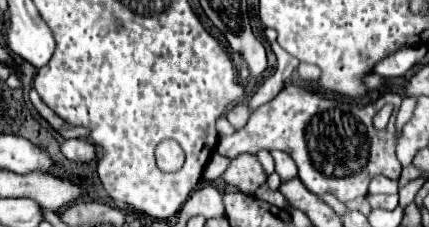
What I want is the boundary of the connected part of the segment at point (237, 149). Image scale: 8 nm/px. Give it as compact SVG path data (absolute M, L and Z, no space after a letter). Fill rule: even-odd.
M297 86L297 88L283 88L281 94L259 106L245 128L241 128L239 132L231 134L231 136L223 136L219 138L221 140L221 148L217 144L217 152L221 156L227 156L227 158L235 158L243 152L247 154L255 154L259 150L283 150L287 154L291 154L291 158L295 160L297 168L299 168L299 178L301 182L317 196L325 194L325 192L331 192L337 196L337 200L341 202L347 202L351 198L357 198L357 196L365 196L367 194L367 186L369 186L369 180L375 176L375 174L387 174L387 178L391 180L397 180L399 174L401 174L401 164L395 156L395 140L393 140L393 134L395 134L395 116L399 112L399 106L401 106L401 96L397 92L387 92L383 94L377 102L371 102L367 106L357 106L357 104L349 104L349 102L341 102L341 100L331 100L331 98L325 98L317 92L311 92L303 86ZM385 104L393 104L395 110L393 110L393 116L387 124L387 128L383 132L375 132L371 120L373 116L385 106Z

